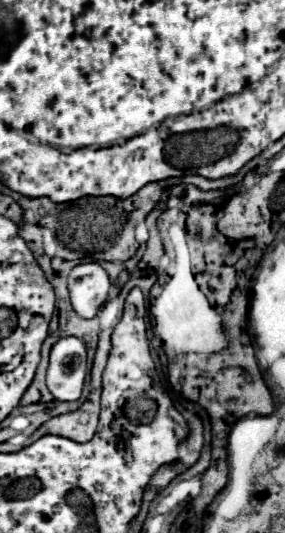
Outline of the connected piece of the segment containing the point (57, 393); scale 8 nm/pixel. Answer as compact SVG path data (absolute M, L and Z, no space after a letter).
M62 337L50 351L46 385L58 401L76 401L86 377L86 347L76 337Z

